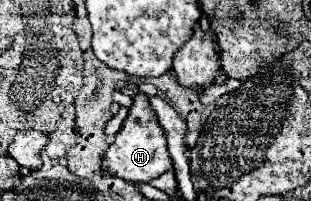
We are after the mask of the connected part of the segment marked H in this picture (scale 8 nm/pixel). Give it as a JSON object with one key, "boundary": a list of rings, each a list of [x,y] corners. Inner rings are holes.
{"boundary":[[[132,79],[128,80],[126,88],[136,89],[134,105],[132,105],[126,121],[122,123],[120,131],[116,133],[114,143],[104,153],[104,169],[110,175],[116,175],[128,183],[150,183],[152,179],[156,179],[162,173],[166,173],[168,169],[172,169],[172,159],[170,159],[170,151],[168,151],[168,143],[166,143],[166,131],[160,125],[156,111],[150,107],[148,97],[138,89]]]}

